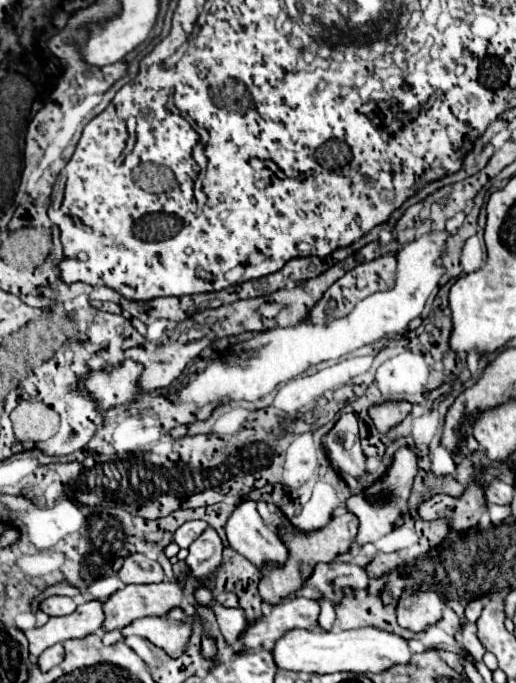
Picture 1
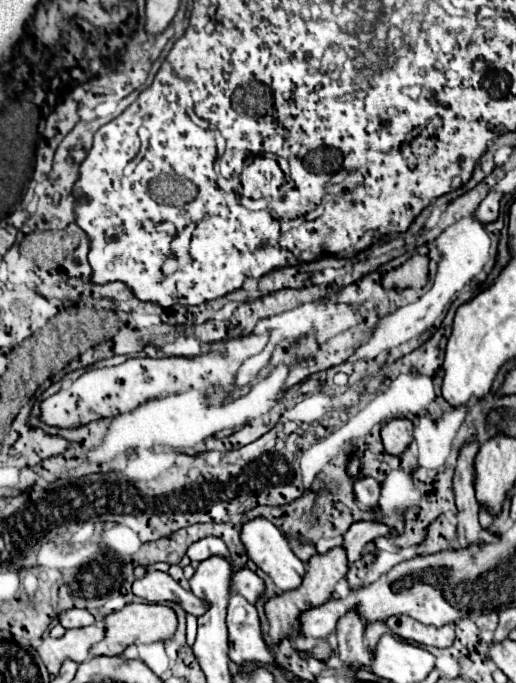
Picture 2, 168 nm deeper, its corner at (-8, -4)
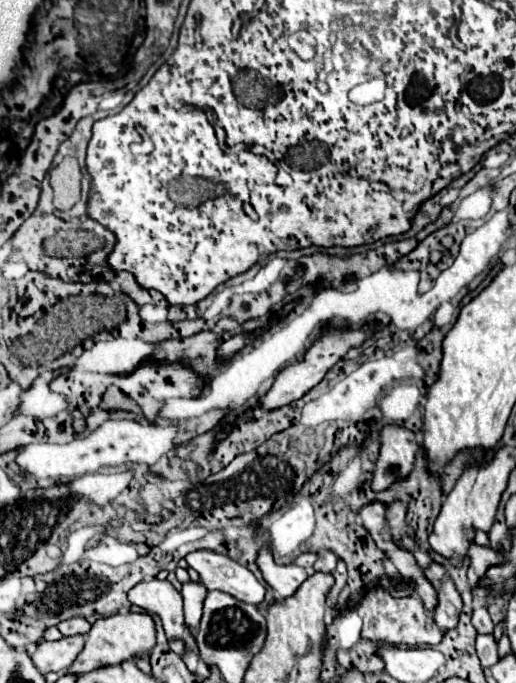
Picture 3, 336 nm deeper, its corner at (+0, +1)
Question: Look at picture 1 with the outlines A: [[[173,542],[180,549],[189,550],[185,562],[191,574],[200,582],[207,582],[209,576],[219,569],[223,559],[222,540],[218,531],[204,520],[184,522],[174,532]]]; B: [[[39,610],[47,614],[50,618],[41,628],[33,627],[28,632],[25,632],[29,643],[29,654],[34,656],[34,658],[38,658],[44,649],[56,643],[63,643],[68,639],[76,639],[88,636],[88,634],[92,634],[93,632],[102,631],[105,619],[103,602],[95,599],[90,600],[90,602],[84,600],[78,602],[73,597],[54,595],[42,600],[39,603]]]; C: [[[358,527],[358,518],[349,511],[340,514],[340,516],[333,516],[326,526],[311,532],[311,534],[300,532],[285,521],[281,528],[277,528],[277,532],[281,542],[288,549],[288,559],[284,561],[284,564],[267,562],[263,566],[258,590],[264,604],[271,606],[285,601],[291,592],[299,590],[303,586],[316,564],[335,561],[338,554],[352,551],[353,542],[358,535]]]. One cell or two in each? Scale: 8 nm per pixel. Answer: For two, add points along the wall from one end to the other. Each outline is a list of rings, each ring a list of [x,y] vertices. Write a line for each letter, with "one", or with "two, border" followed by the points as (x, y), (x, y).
A: two, border (208, 525), (189, 544), (188, 548)
B: two, border (79, 602), (70, 613), (50, 617)
C: one

